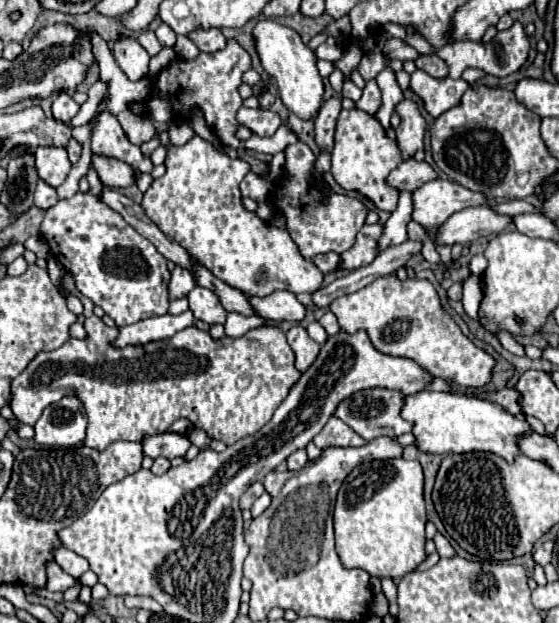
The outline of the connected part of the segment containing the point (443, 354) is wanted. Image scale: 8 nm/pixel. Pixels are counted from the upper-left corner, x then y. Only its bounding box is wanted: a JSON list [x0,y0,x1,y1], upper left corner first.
[329,274,495,390]

